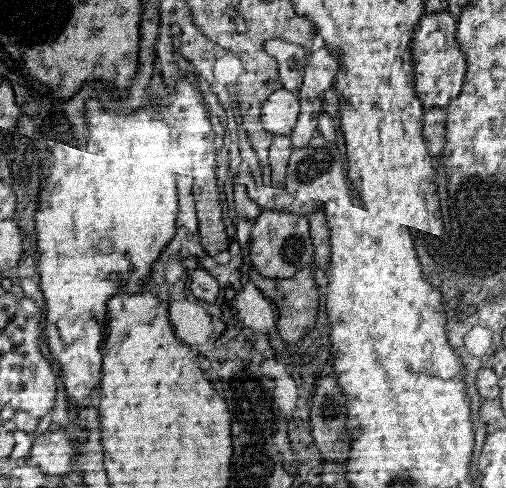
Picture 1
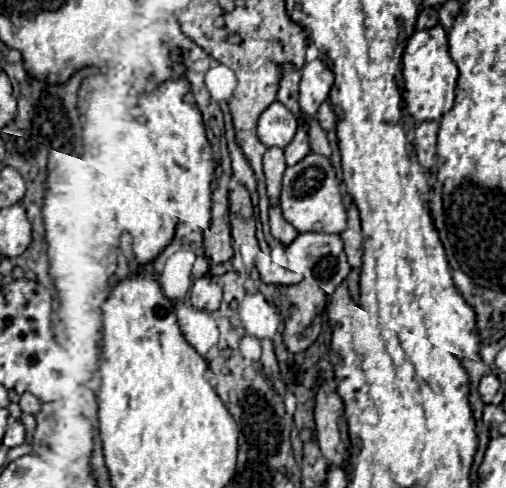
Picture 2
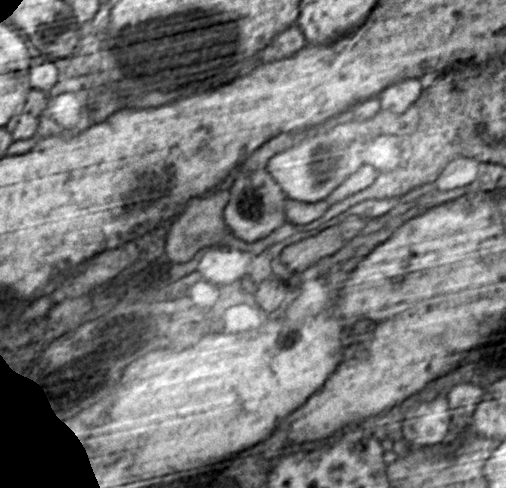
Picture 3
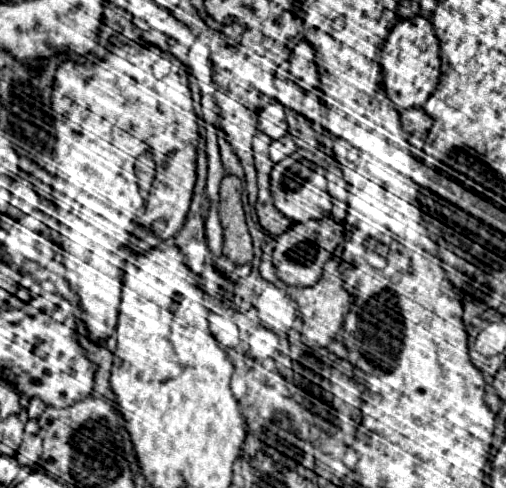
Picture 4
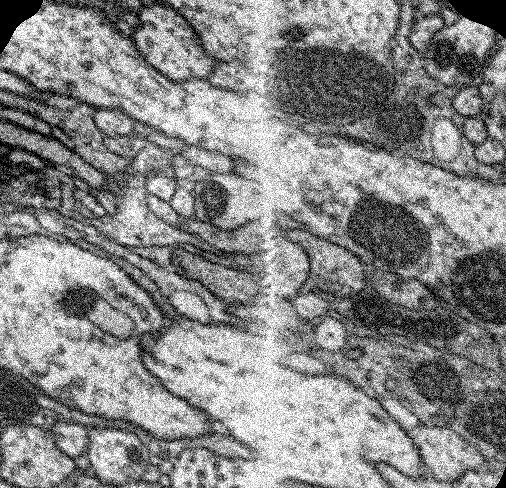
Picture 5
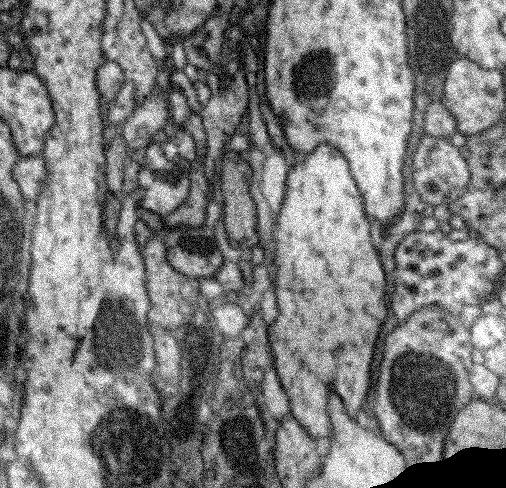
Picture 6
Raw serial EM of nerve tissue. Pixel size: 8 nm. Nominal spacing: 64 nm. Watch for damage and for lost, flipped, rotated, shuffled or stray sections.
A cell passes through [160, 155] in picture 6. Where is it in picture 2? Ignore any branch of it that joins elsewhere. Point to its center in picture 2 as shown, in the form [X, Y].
[276, 125]

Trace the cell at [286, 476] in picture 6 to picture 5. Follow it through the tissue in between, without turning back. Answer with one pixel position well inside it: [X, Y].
[445, 455]

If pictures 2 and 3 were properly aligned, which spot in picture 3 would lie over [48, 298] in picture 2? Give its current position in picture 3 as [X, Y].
[351, 438]

